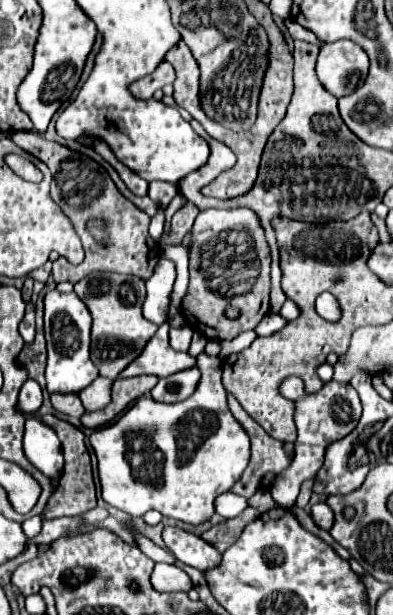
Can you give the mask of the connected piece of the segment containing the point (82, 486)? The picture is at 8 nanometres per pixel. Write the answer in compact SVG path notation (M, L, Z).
M51 414L41 416L43 424L49 424L49 428L53 428L61 440L61 448L64 455L64 468L59 478L59 486L53 492L53 496L49 498L41 518L43 520L51 520L51 518L59 518L59 516L79 516L85 514L89 510L93 510L97 506L97 498L95 498L95 484L93 484L93 474L91 474L91 462L89 462L89 452L85 446L85 434L71 426L69 422L63 422Z

